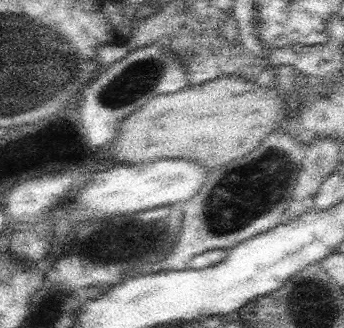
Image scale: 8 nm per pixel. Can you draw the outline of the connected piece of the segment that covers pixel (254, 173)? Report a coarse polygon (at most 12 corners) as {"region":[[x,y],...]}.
{"region":[[280,127],[212,169],[162,263],[280,225],[305,147]]}

